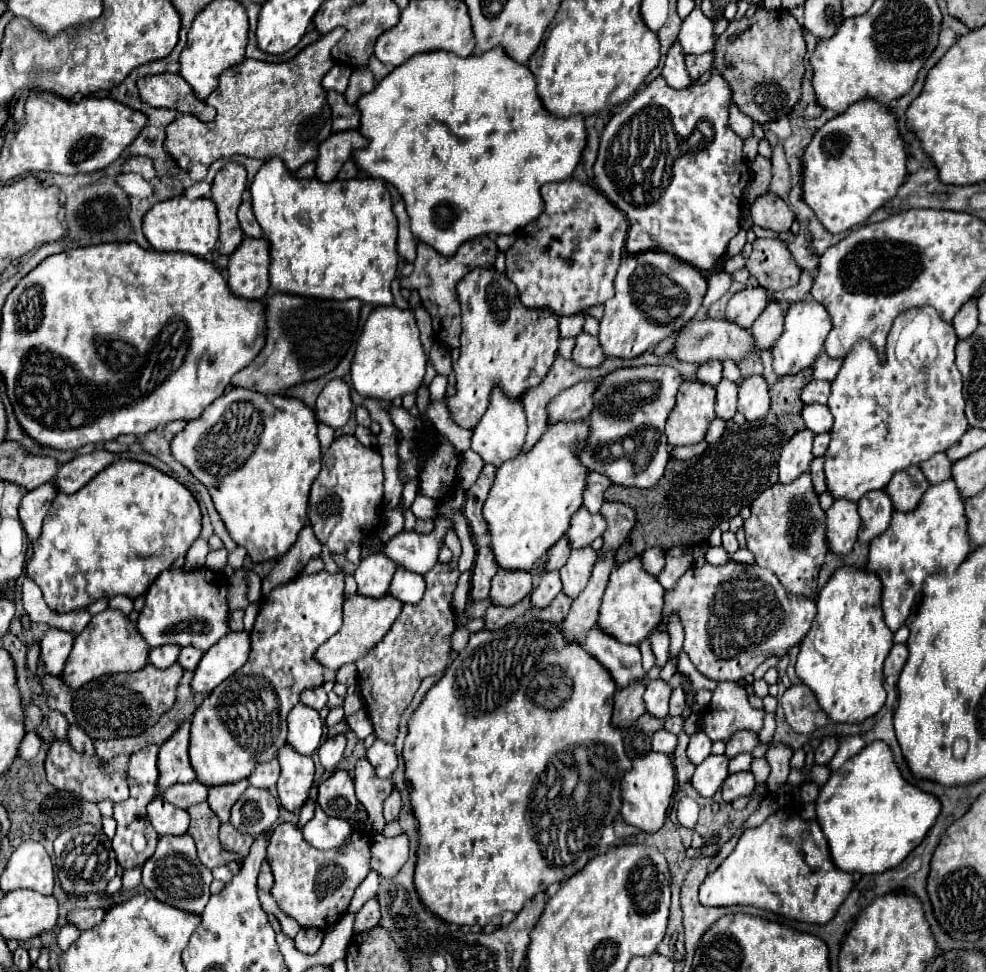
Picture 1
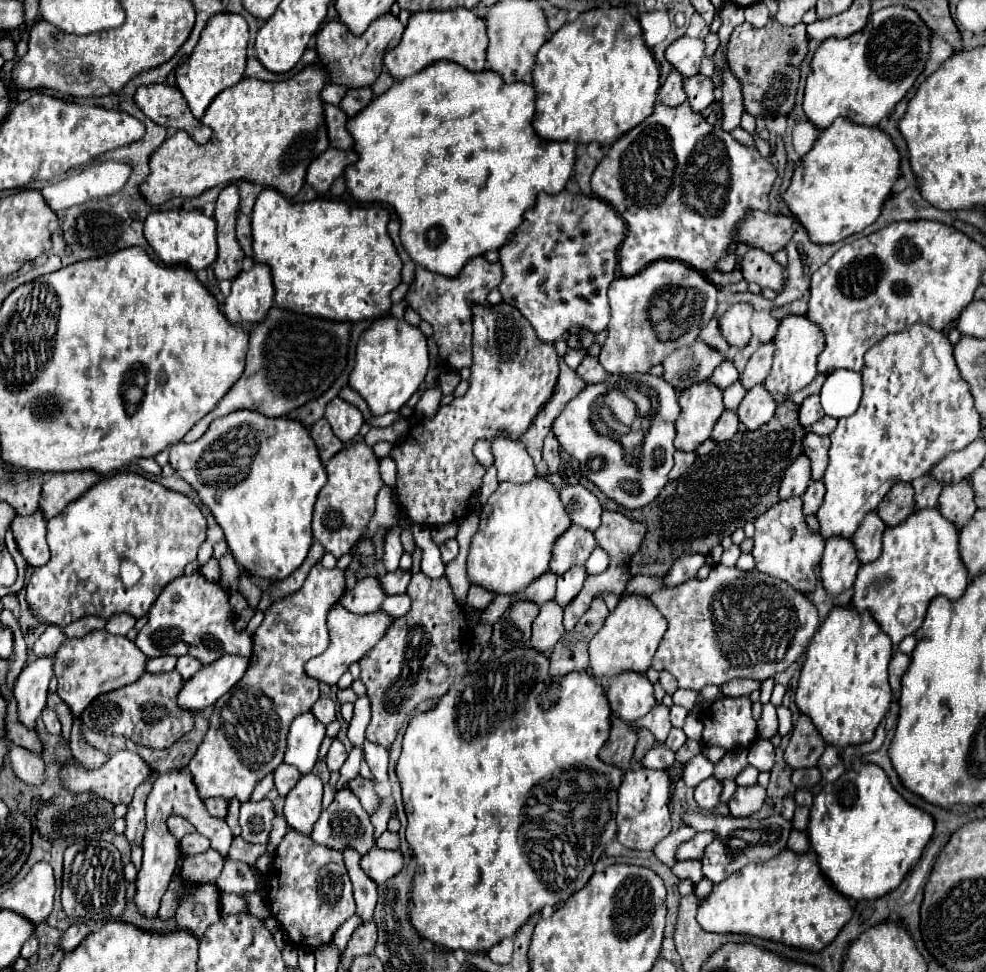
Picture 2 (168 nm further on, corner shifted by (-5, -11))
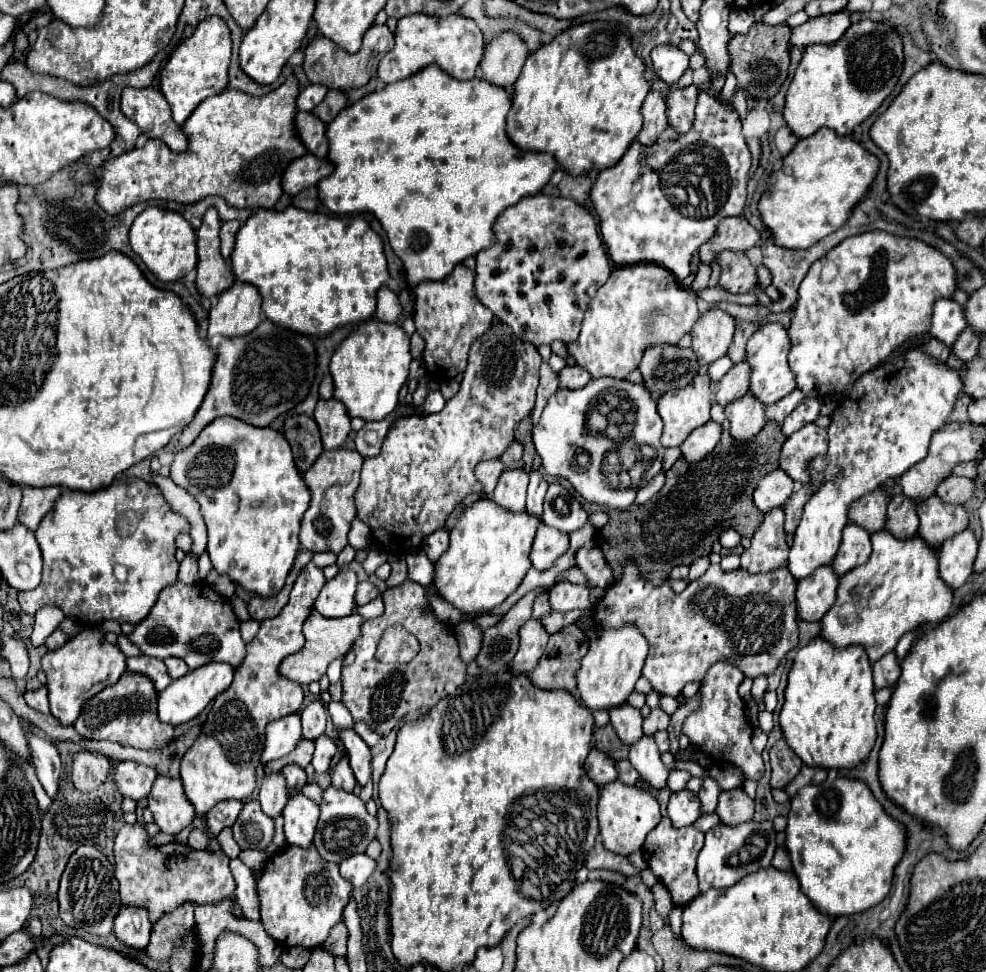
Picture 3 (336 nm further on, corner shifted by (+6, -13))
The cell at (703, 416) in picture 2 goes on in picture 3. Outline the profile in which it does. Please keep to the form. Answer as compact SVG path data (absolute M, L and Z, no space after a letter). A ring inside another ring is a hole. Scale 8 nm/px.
M698 373L692 383L678 391L670 391L658 399L658 413L664 421L662 445L664 447L680 447L682 441L700 425L710 421L710 407L712 407L712 381L706 373Z

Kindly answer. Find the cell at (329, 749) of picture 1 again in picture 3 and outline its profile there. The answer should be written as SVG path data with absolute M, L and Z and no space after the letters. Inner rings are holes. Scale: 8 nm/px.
M326 735L318 737L314 743L316 743L316 751L312 757L312 765L314 765L316 773L326 773L332 763L332 757L336 753L336 743Z

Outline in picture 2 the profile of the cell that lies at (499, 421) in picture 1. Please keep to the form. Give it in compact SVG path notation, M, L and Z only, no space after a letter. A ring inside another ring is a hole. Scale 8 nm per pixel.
M497 433L497 437L491 439L491 453L499 481L527 483L537 473L521 439L511 439L507 433Z

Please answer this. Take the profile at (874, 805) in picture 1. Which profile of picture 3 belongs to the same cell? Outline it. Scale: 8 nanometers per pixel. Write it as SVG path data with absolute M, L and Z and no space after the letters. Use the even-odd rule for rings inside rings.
M836 777L834 781L826 779L820 785L802 787L792 799L786 825L786 851L790 855L792 871L800 881L800 889L814 907L820 907L824 915L854 915L878 905L890 893L894 867L902 859L904 847L904 827L886 815L882 805L870 793L868 785L862 781L844 777Z

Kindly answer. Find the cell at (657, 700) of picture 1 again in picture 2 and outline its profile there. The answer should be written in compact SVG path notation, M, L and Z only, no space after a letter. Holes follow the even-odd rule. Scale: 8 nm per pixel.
M657 701L645 717L628 723L638 728L647 727L655 735L657 743L665 743L665 739L669 735L669 729L673 727L671 721L669 721L669 707L665 707L661 701Z

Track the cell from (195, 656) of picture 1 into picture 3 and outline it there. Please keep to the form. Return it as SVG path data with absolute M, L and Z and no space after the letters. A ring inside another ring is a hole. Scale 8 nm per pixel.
M166 657L164 663L166 663L166 667L168 667L168 675L170 675L172 679L180 679L180 677L184 677L184 675L188 673L186 663L184 663L182 659L178 659L178 657Z

